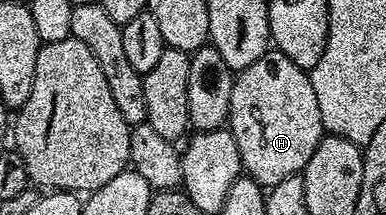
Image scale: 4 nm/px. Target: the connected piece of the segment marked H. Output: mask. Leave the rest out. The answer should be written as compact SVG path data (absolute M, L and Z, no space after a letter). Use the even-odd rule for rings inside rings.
M276 51L264 53L251 63L251 67L234 76L227 128L235 135L235 143L239 143L242 170L262 187L272 187L275 183L283 183L283 179L298 176L307 159L315 155L315 147L319 147L322 137L326 136L319 115L319 99L315 99L315 87L311 87L308 72L295 67L287 55Z

